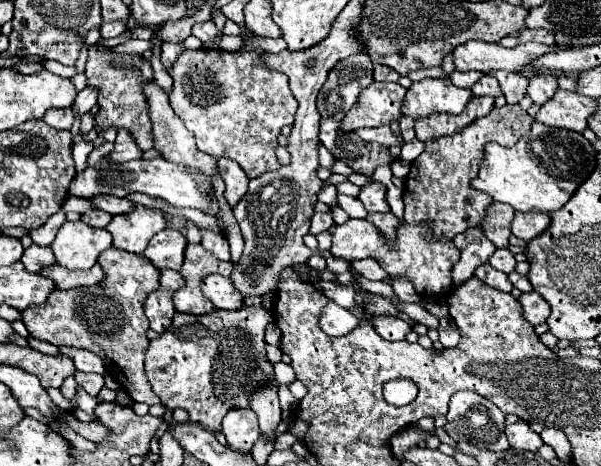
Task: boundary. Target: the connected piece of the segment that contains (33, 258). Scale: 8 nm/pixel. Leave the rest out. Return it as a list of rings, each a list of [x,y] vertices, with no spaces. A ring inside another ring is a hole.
[[[31,245],[29,249],[25,249],[21,261],[23,261],[25,269],[33,271],[33,273],[35,271],[39,273],[43,267],[57,263],[55,257],[53,257],[53,253],[51,253],[51,247],[39,247],[39,245]]]

